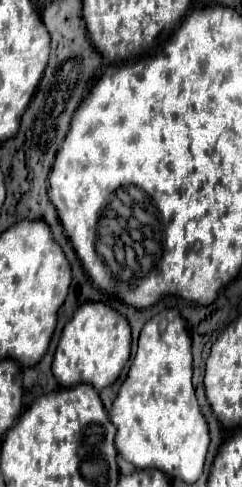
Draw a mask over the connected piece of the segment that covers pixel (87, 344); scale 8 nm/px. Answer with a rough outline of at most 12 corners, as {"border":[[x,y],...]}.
{"border":[[102,303],[66,323],[52,373],[102,391],[130,359],[130,325]]}

